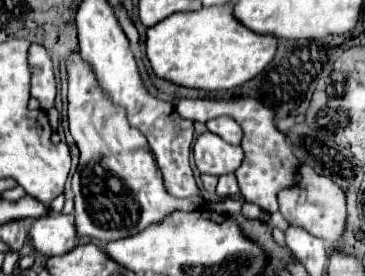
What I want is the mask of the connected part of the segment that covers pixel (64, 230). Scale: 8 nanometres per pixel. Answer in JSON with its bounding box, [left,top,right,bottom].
[28,213,78,255]

